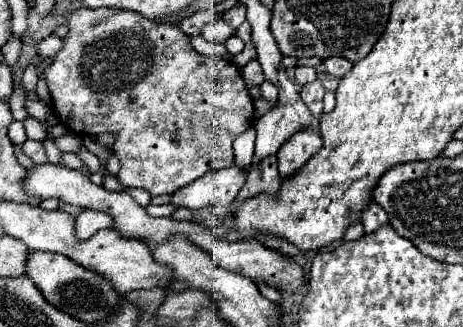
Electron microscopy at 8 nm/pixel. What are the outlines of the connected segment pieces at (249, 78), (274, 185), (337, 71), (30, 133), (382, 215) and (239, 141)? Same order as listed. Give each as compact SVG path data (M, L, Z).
M256 60L248 62L244 68L242 68L242 78L246 82L246 86L260 86L264 82L264 74L262 74L262 68Z
M272 154L272 156L266 156L264 160L260 160L258 164L250 166L248 168L248 174L246 174L246 184L244 188L238 192L236 196L236 202L242 202L246 198L252 198L260 192L268 192L268 194L274 194L280 186L280 174L278 174L278 158Z
M326 58L326 60L324 60L324 68L326 68L326 74L328 74L328 76L344 78L346 72L352 68L352 62L348 62L348 60L344 60L344 58Z
M26 118L24 120L24 126L26 126L26 136L30 140L44 140L46 138L46 132L44 132L42 122L38 122L34 118Z
M372 202L372 204L368 206L368 210L364 212L362 224L364 224L364 230L366 230L368 234L372 234L376 228L388 224L388 214L386 214L380 206L376 206L376 204Z
M248 128L244 134L240 134L234 140L234 156L236 156L236 164L242 168L250 166L250 160L254 156L254 138L256 132L252 128Z

